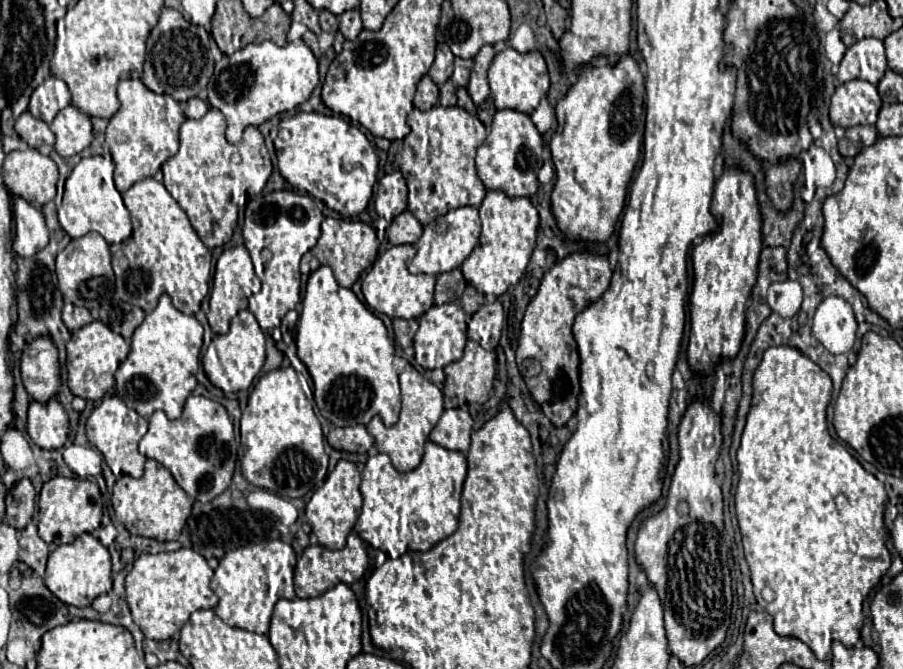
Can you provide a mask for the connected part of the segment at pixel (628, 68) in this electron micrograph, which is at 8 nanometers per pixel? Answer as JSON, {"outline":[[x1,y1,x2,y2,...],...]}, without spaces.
{"outline":[[630,54,614,64,598,56,584,64,578,80,556,104,558,130,550,142,556,168,552,212,566,238,604,242,624,208,628,184,644,136,644,74]]}

